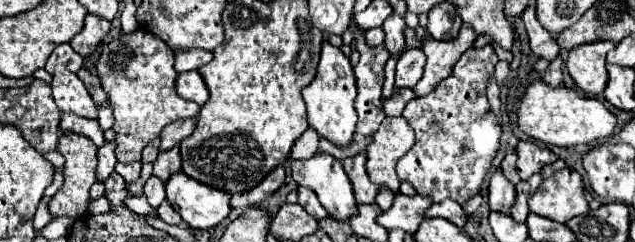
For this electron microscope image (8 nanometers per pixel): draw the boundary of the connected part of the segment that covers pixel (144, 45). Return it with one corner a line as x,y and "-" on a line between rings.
139,29
131,35
121,33
115,37
115,41
103,45
101,57
97,61
97,73
113,105
113,131
117,133
115,155
121,163
141,161
143,147
159,137
165,125
177,119
195,117
201,109
197,103
185,101
177,95
177,71
173,69
173,51
161,39
157,39
157,35
145,29

